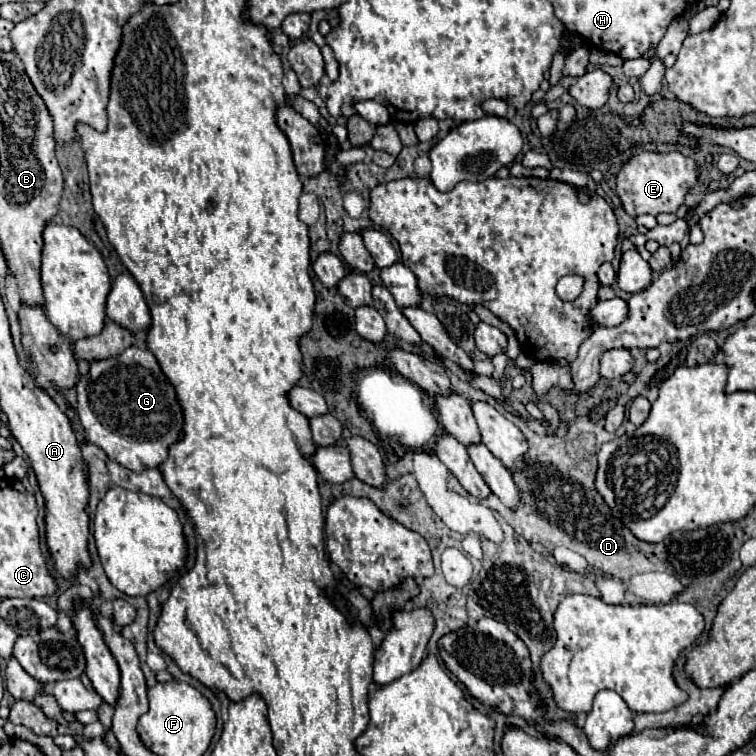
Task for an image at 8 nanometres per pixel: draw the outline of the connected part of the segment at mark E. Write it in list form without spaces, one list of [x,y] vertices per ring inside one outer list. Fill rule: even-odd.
[[[643,150],[631,156],[615,176],[615,192],[629,216],[651,214],[657,216],[661,212],[677,212],[677,208],[685,202],[685,194],[697,184],[699,166],[693,158],[681,152],[649,152]]]

